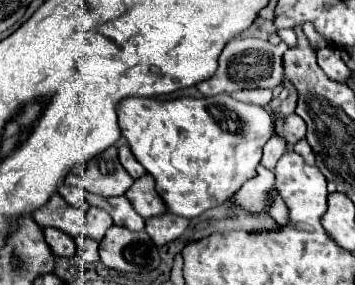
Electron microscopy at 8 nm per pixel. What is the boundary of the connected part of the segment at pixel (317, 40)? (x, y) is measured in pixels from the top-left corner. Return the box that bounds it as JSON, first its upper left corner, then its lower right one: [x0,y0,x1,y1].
[303,24,329,48]

